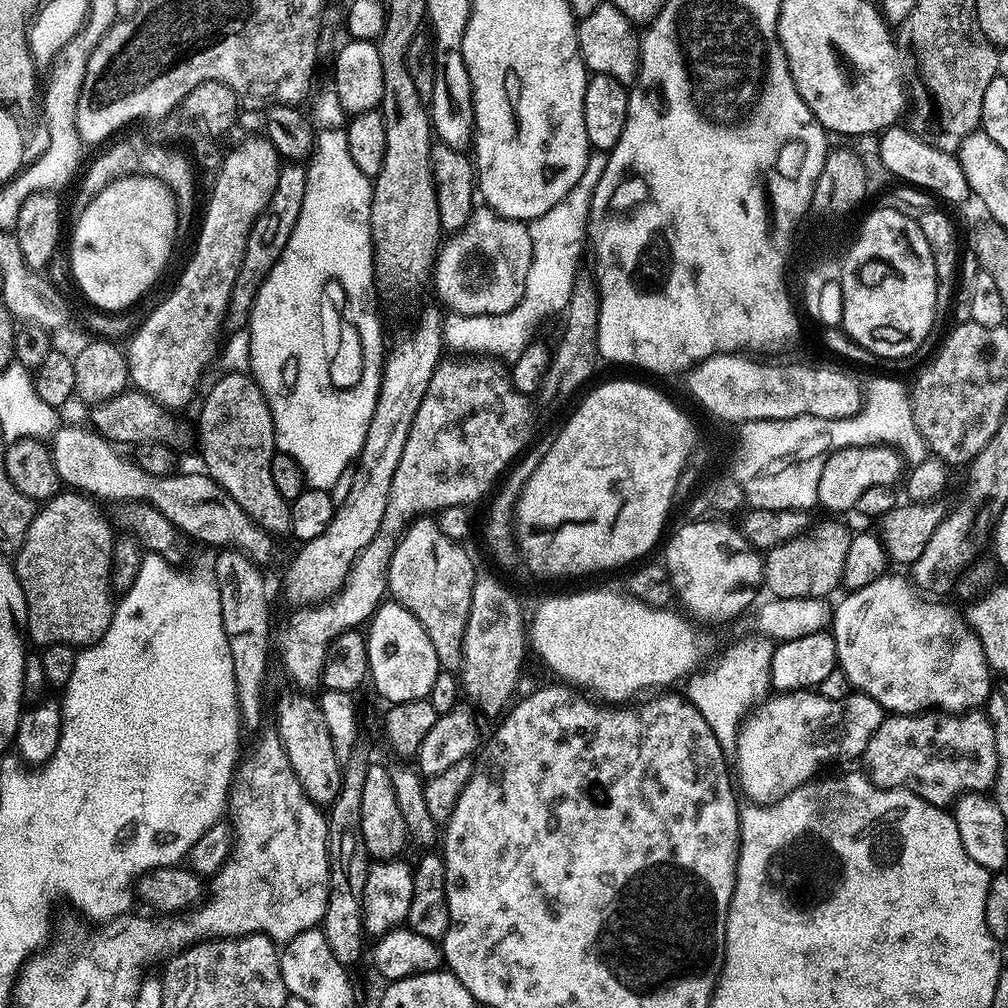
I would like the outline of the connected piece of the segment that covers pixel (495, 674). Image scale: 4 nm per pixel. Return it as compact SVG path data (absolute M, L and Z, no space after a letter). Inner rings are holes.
M477 571L458 669L463 699L469 700L478 711L499 717L513 699L512 691L524 664L524 648L526 652L526 622L520 614L519 598L494 573Z

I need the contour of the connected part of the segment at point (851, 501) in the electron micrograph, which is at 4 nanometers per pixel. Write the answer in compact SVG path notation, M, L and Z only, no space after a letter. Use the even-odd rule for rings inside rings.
M867 444L831 452L822 466L822 475L818 478L816 503L828 512L851 513L856 507L858 497L865 490L870 490L870 486L892 488L895 480L901 479L905 468L906 464L900 452L895 447L886 444Z

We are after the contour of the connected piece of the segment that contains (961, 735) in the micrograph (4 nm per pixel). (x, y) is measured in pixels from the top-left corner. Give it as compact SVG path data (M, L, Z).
M943 710L888 714L882 726L874 730L862 763L868 779L880 788L905 788L926 802L947 809L964 793L987 793L995 785L998 754L992 722L980 710L963 714Z

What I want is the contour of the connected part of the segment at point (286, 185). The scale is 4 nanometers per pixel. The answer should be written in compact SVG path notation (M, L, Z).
M288 162L281 167L278 174L278 186L274 186L274 194L270 194L270 202L258 214L246 238L246 254L242 258L242 266L238 270L238 278L234 282L232 297L228 303L230 324L243 329L252 312L252 303L270 270L282 258L282 250L286 250L286 242L290 242L290 234L298 222L298 214L302 214L302 198L306 198L307 167L300 162Z

